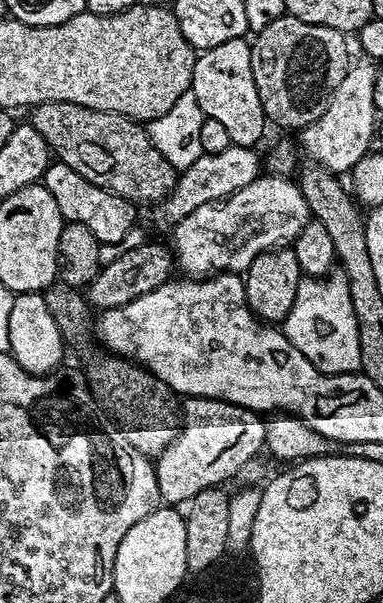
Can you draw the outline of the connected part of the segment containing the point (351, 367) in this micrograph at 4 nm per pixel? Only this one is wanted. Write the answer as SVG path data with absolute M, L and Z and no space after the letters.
M330 273L324 277L305 277L295 293L295 305L291 313L283 320L283 330L291 345L311 361L323 373L328 375L352 375L361 371L361 354L359 353L359 325L355 321L355 309L351 309L351 289L343 273Z

